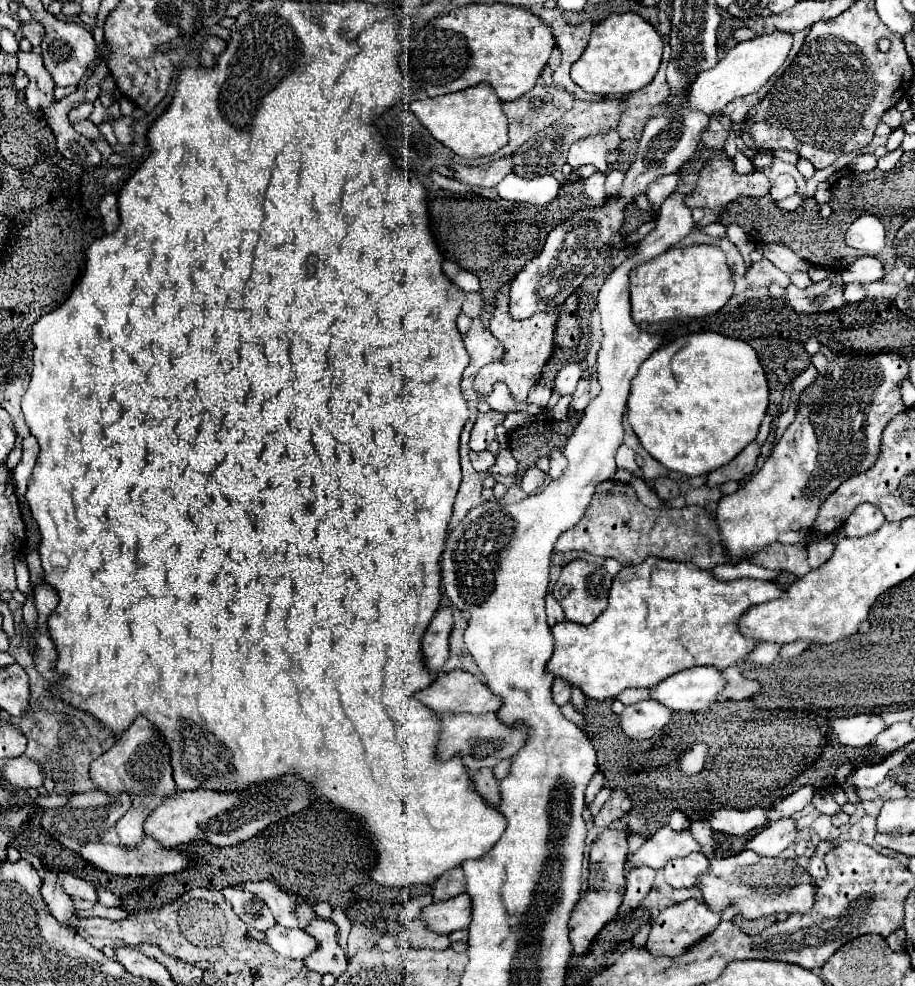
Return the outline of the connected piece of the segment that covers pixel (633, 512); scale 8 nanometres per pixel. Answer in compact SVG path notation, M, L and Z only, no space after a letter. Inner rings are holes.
M604 481L598 485L584 519L566 531L554 549L578 549L600 557L614 557L620 565L638 565L650 555L670 561L690 561L700 569L730 563L730 557L720 545L718 527L712 513L694 505L682 509L650 509L638 501L632 485L614 481Z

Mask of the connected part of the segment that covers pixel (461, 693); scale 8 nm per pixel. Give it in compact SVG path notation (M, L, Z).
M466 671L440 673L438 679L414 693L418 701L436 713L494 713L502 707L502 699L494 695L488 685Z

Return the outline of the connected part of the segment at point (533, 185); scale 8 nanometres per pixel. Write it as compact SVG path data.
M510 173L496 185L496 191L502 199L516 203L532 203L532 205L550 203L558 195L558 189L560 181L554 179L552 175L524 179Z

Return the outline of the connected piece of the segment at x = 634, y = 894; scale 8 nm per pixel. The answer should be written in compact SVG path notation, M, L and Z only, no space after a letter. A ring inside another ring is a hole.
M638 867L626 875L626 895L618 915L628 915L632 909L640 905L640 901L652 889L654 877L656 877L656 869L652 867Z

